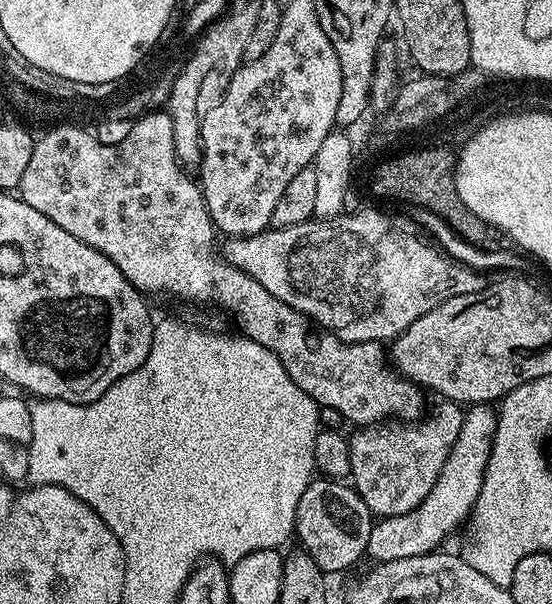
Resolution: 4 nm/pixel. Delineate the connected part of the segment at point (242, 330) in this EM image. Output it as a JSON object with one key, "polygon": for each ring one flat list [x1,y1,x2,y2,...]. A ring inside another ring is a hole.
{"polygon":[[150,111,145,115,139,116,130,125,132,127,127,131,126,138,123,141,116,142,115,145,105,145,100,138,93,137,88,130,77,129,74,125,64,124,55,124,53,127,50,127,52,129,48,130,42,138,39,136,35,140,32,159,28,159,28,168,24,170,24,175,20,179,17,187,17,192,20,194,22,201,28,203,28,207,36,207,36,211,40,211,40,215,48,215,48,219,52,219,52,223,56,223,56,227,64,227,64,231,68,231,68,235,76,235,76,239,88,243,96,251,100,251,106,257,110,257,112,263,116,263,116,267,120,267,120,271,128,279,128,283,136,286,139,293,143,295,151,295,150,293,171,293,172,296,183,297,186,301,211,301,212,304,219,305,220,308,234,313,234,321,238,324,237,332,241,336,245,337,247,341,260,343,260,347,268,347,268,351,272,351,280,359,280,363,284,363,284,371,288,371,292,383,296,383,296,387,300,387,300,391,307,393,318,406,336,407,336,411,340,411,340,415,349,424,351,421,351,426,377,425,387,419,397,419,409,423,417,421,423,416,423,390,413,381,403,377,401,373,395,370,393,364,388,360,387,350,379,342,341,341,333,335,322,335,322,338,318,342,314,342,306,334,306,325,308,326,307,318,297,313,288,303,276,299,276,295,272,295,272,291,264,291,264,287,260,287,260,283,256,283,256,279,252,279,244,271,240,271,235,265,227,263,219,256,214,245,214,237,216,238,214,220,210,217,206,200,202,198,202,190,199,182,195,178,193,181,186,174,189,172,187,172,176,155,174,136,172,135,172,119,170,118,169,112]]}

